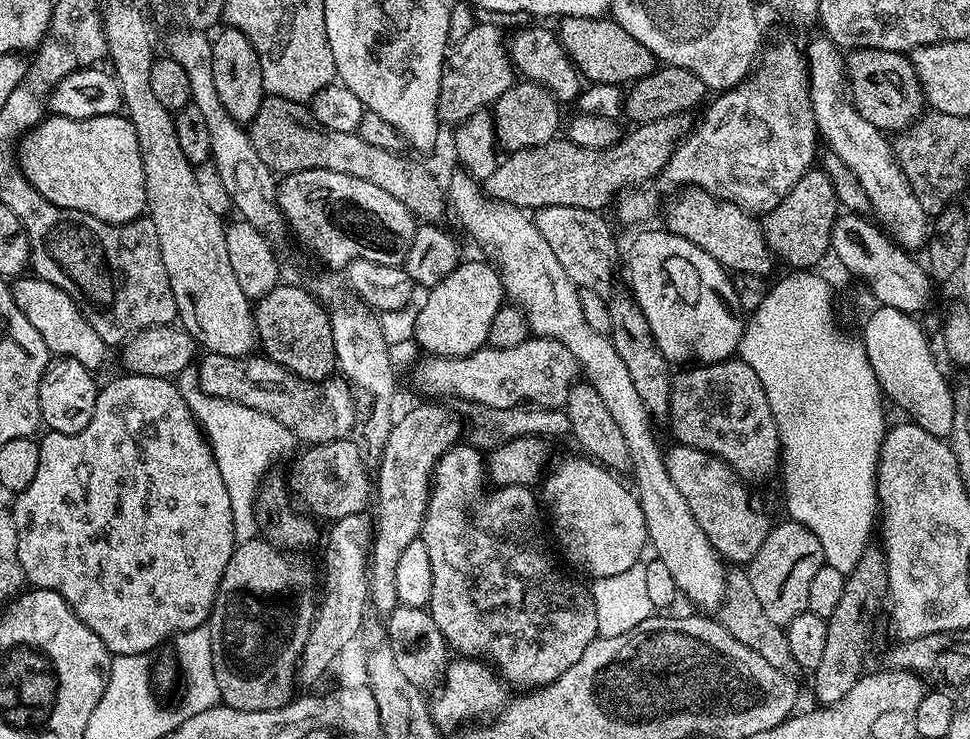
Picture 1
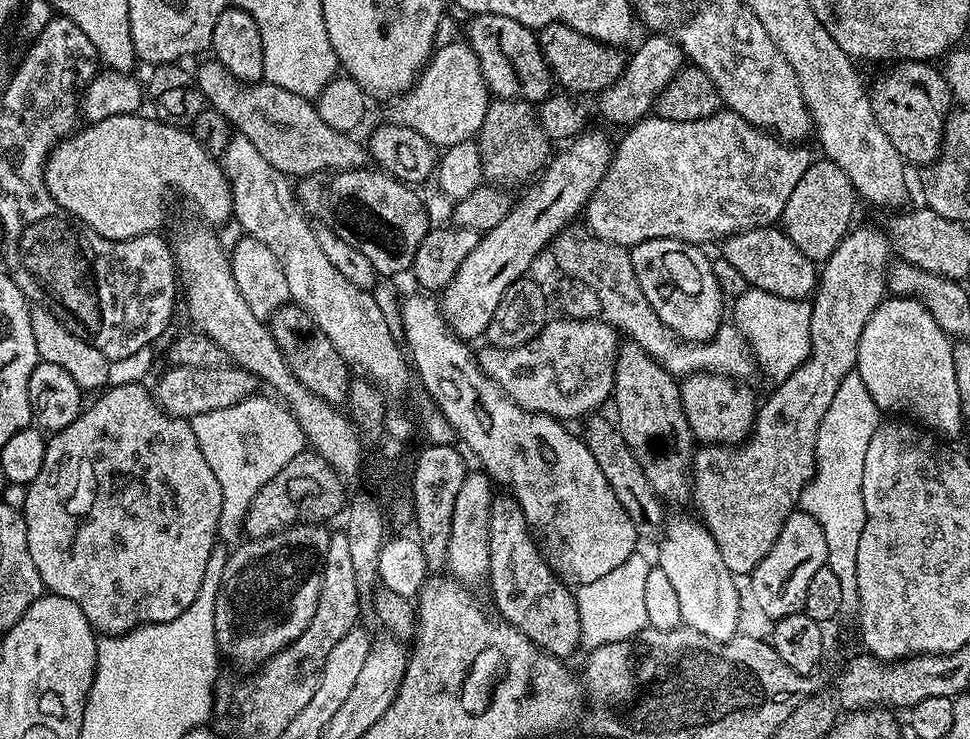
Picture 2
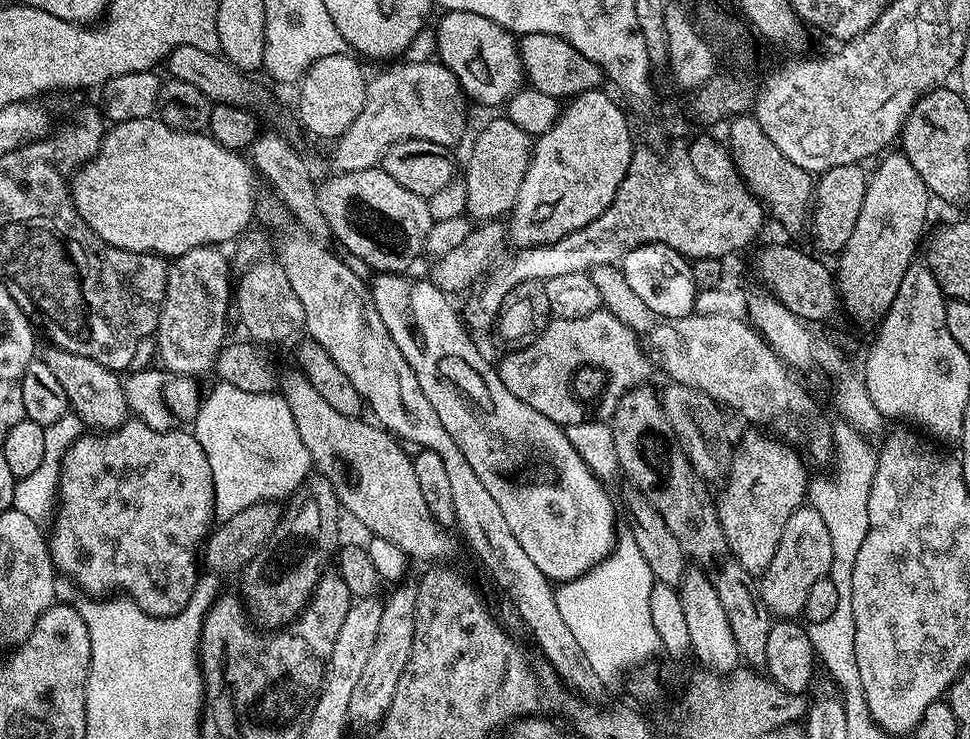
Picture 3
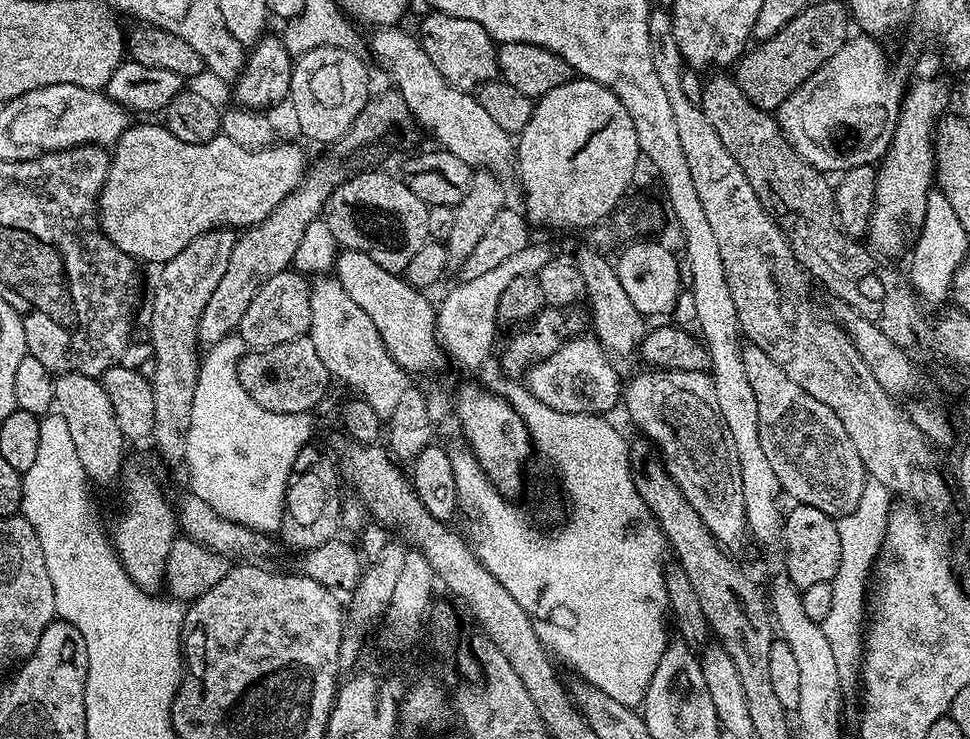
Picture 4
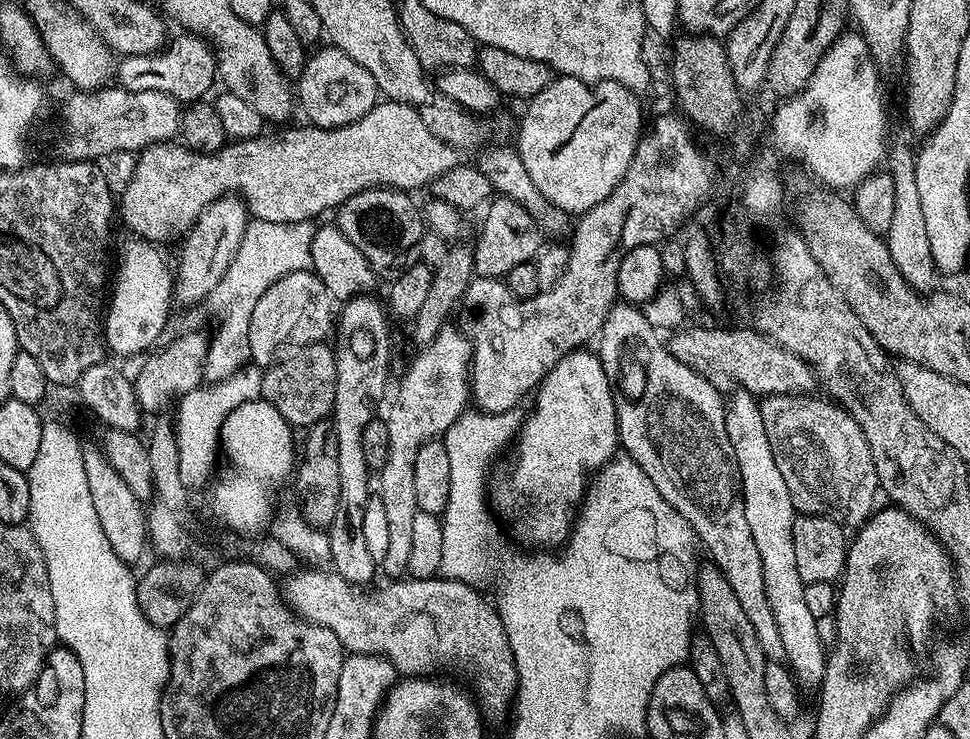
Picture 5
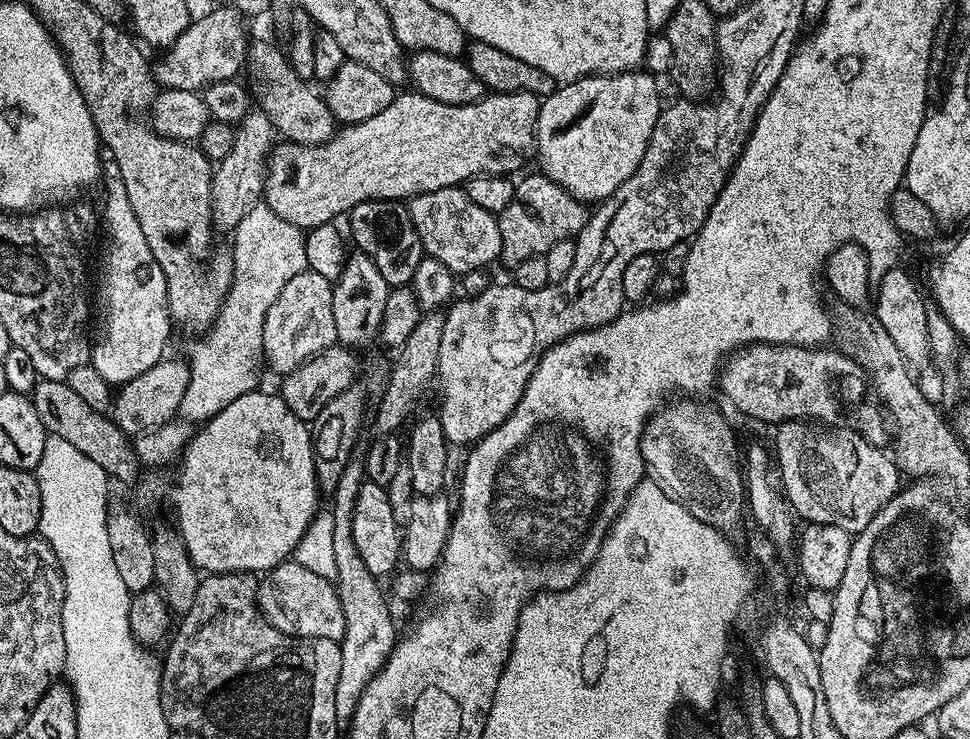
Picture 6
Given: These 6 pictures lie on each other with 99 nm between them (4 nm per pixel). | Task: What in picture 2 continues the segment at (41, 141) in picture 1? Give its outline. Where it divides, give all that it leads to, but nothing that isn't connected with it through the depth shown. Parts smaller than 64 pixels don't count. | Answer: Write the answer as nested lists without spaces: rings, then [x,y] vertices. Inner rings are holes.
[[[144,115],[106,118],[64,137],[44,163],[46,186],[54,202],[111,240],[159,233],[175,192],[181,192],[200,211],[205,225],[230,220],[232,191],[221,161],[211,156],[188,128],[175,128]]]

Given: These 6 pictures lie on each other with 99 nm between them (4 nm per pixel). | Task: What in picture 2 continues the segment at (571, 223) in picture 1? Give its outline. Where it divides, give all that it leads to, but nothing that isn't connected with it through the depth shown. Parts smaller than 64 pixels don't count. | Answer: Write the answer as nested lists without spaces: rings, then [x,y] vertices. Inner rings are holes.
[[[569,226],[560,231],[550,245],[550,253],[564,276],[586,282],[586,286],[598,294],[599,319],[605,324],[615,328],[617,333],[624,335],[625,332],[631,343],[642,346],[642,350],[646,350],[646,354],[650,354],[650,358],[654,358],[654,362],[658,362],[671,376],[683,378],[693,376],[695,372],[717,372],[748,382],[752,375],[757,375],[756,356],[739,328],[724,322],[716,335],[708,340],[683,340],[664,325],[662,318],[654,314],[654,306],[646,302],[646,294],[642,294],[642,286],[638,286],[638,274],[634,274],[631,251],[592,235],[587,227],[576,227]]]

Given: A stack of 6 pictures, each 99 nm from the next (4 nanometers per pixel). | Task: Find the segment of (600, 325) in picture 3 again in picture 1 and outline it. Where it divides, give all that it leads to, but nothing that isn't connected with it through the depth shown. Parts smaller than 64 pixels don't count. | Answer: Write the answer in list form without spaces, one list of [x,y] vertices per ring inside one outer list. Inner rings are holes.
[[[533,335],[513,348],[485,346],[468,356],[424,354],[415,363],[412,373],[417,390],[425,392],[428,398],[457,396],[489,410],[520,405],[563,409],[573,384],[577,383],[578,365],[574,354],[570,354],[562,342]]]

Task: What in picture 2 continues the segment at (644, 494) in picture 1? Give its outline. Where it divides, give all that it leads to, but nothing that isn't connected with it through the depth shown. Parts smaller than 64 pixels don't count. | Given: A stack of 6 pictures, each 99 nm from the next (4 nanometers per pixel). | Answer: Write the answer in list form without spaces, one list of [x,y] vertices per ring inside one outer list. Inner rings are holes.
[[[676,516],[673,520],[671,517],[665,523],[663,533],[658,540],[658,545],[660,544],[658,566],[666,572],[671,585],[674,586],[681,610],[681,625],[698,630],[698,634],[706,634],[706,638],[724,644],[738,635],[739,628],[736,628],[740,624],[740,592],[736,589],[738,580],[732,575],[726,562],[722,562],[722,554],[718,554],[718,546],[707,528],[703,523],[693,520],[687,520],[684,516]]]

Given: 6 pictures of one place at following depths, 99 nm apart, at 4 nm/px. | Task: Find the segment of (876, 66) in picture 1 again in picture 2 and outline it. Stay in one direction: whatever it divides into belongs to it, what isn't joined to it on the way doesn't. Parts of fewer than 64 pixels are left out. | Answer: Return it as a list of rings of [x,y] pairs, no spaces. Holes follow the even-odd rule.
[[[905,59],[881,80],[870,86],[872,112],[878,126],[886,130],[894,150],[909,165],[927,166],[940,155],[944,147],[944,121],[954,108],[952,91],[939,67],[922,60]]]

